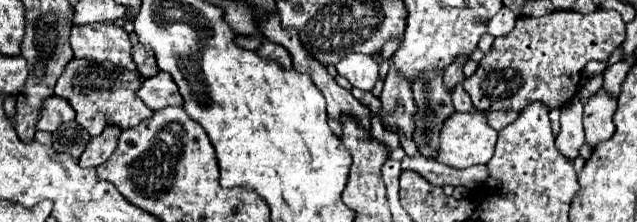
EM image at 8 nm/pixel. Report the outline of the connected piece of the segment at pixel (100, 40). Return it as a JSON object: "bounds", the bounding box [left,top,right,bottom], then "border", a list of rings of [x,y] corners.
{"bounds":[70,24,138,72],"border":[[[86,24],[86,26],[72,26],[70,44],[76,58],[88,58],[92,62],[112,62],[120,68],[126,68],[130,72],[138,72],[134,60],[132,60],[132,44],[128,38],[128,32],[116,24]]]}

